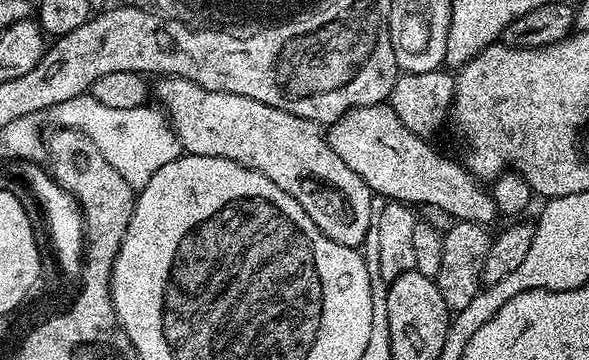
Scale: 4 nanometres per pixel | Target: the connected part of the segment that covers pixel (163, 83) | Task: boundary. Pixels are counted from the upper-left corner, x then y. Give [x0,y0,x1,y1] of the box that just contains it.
[155,75,373,227]

